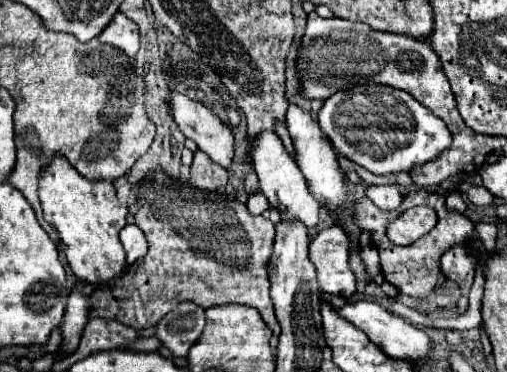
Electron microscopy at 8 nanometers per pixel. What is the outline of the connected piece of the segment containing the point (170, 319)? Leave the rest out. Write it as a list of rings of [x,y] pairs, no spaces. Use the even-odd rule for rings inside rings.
[[[180,302],[180,306],[176,306],[174,312],[166,314],[158,326],[156,326],[156,338],[162,340],[162,344],[174,354],[174,356],[186,356],[188,350],[192,348],[192,344],[200,338],[202,330],[206,326],[206,308],[194,304],[194,302]]]

